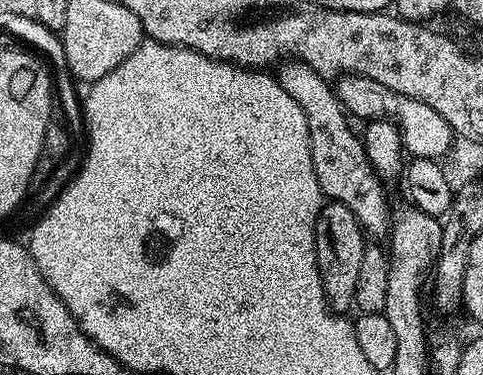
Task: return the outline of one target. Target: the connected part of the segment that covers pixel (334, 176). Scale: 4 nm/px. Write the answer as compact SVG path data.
M298 59L288 62L288 65L278 66L277 79L281 87L285 87L297 103L301 103L301 111L305 111L305 123L309 123L309 151L319 190L324 198L349 207L370 236L372 233L375 237L386 238L389 233L389 209L387 213L387 197L383 194L385 185L369 163L362 140L346 126L347 113L339 101L338 92L332 82L322 77L313 66Z

